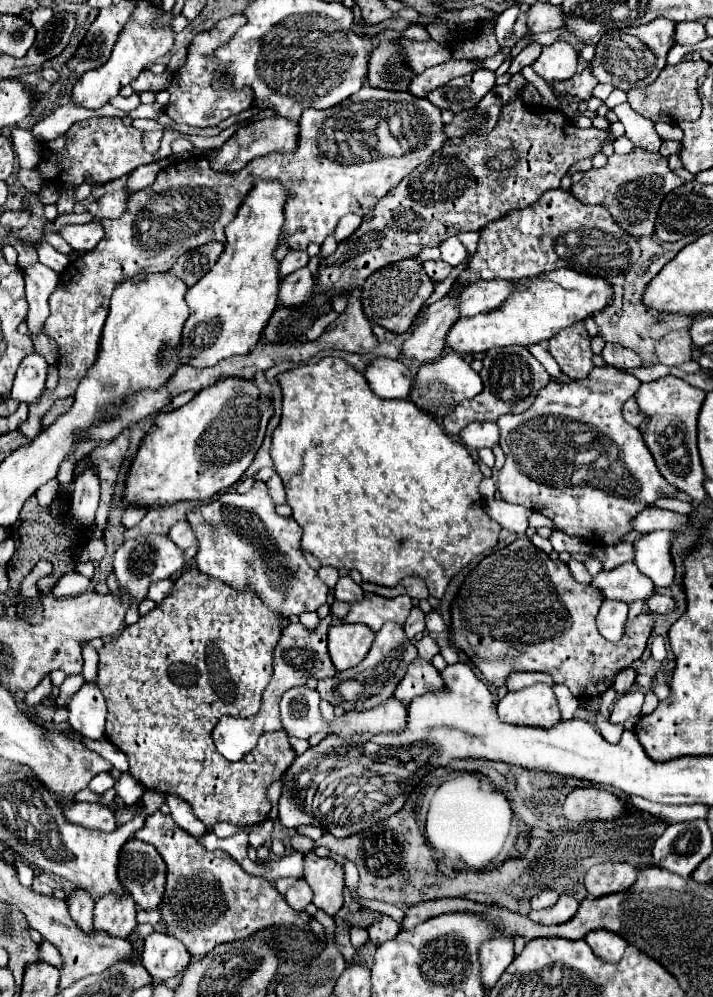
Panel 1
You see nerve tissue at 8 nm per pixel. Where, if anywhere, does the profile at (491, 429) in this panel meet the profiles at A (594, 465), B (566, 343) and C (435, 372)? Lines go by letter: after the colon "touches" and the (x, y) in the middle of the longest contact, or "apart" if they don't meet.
A: touches (498, 431)
B: apart
C: apart

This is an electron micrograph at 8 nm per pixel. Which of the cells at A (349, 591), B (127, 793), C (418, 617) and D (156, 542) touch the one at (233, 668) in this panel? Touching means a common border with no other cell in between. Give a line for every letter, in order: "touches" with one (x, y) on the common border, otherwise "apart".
A: apart
B: touches (136, 780)
C: apart
D: touches (133, 623)

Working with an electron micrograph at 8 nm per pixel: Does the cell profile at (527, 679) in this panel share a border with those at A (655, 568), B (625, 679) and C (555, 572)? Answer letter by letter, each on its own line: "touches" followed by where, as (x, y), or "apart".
A: apart
B: apart
C: touches (530, 671)

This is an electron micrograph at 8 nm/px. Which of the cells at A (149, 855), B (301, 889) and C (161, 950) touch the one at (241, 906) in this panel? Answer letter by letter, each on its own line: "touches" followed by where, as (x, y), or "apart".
A: touches (162, 859)
B: touches (292, 907)
C: touches (176, 939)

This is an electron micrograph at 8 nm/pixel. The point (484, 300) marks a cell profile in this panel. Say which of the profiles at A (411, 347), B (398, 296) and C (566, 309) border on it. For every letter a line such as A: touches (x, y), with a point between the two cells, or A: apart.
A: touches (456, 308)
B: apart
C: touches (491, 309)

